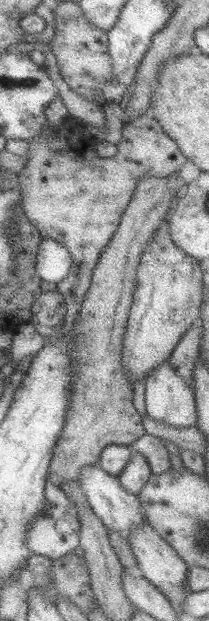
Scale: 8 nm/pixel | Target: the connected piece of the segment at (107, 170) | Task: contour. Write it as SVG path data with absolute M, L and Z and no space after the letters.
M150 112L140 114L124 127L117 145L118 152L112 157L101 157L96 152L99 141L72 117L53 124L47 116L41 132L29 141L31 148L26 153L27 164L17 177L21 207L32 225L46 231L71 253L72 267L69 274L57 283L57 291L66 297L64 322L74 327L91 284L95 263L118 229L137 179L144 174L167 176L179 172L187 157Z

